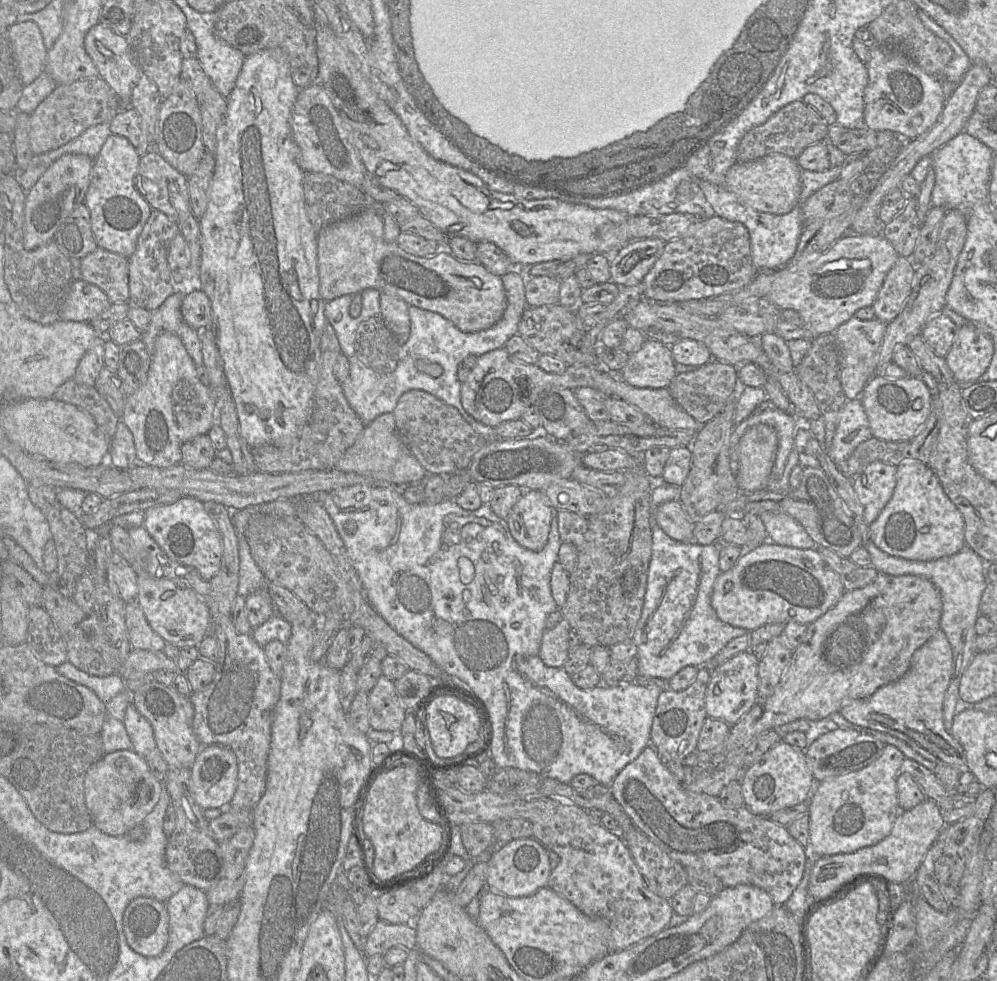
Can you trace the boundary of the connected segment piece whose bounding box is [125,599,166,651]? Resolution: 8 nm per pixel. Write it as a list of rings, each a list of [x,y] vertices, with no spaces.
[[[136,599],[125,604],[125,622],[133,649],[163,651],[166,641],[152,629]]]

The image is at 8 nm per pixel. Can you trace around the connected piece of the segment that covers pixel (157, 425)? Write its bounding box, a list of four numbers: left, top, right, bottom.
[121,332,217,467]

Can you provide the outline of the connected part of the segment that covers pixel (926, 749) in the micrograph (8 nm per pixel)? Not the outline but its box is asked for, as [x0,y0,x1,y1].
[841,629,966,771]

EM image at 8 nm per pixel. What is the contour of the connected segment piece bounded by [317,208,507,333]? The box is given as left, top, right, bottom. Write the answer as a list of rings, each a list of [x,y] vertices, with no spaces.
[[[365,208],[358,214],[330,224],[318,234],[318,275],[319,293],[324,301],[343,295],[362,293],[366,289],[376,289],[403,299],[413,305],[436,312],[452,322],[460,331],[473,333],[495,325],[507,307],[506,292],[500,276],[489,272],[478,261],[465,262],[457,259],[447,246],[430,256],[415,256],[402,250],[396,242],[387,242],[383,236],[384,220],[375,210]]]

